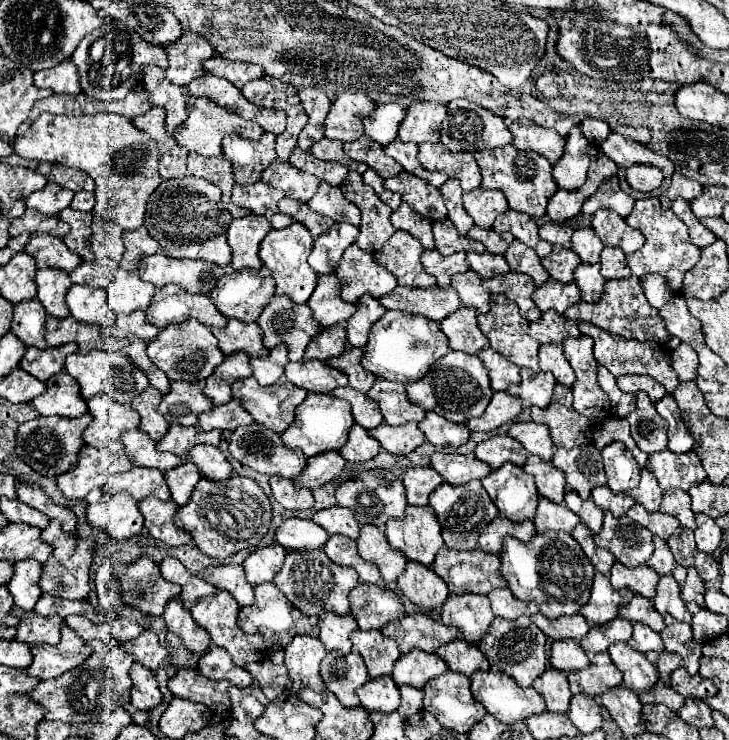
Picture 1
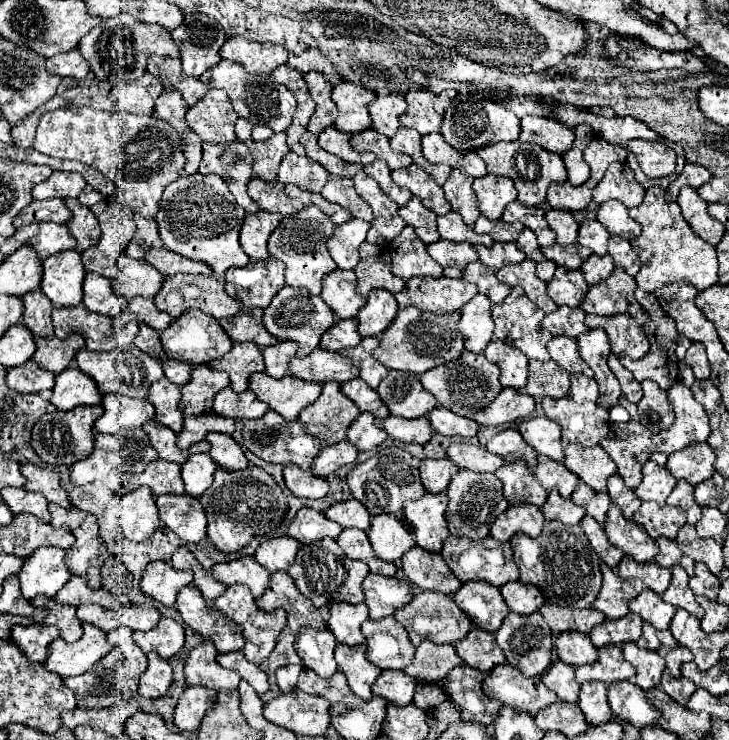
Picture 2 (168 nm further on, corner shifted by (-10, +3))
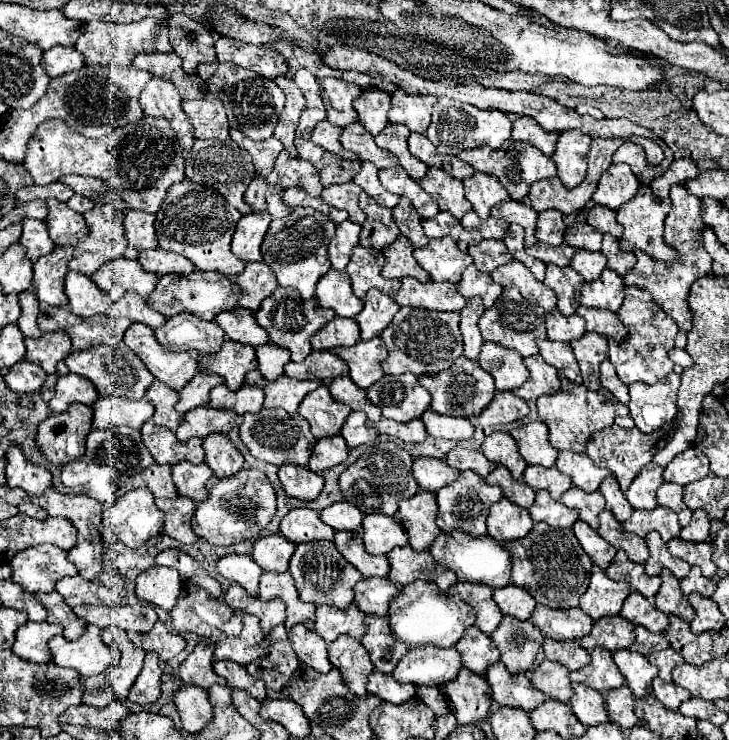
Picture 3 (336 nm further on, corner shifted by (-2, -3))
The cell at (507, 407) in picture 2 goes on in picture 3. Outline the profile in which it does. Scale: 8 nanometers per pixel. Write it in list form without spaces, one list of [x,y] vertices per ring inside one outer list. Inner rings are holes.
[[[496,393],[490,405],[476,417],[470,417],[468,421],[474,427],[492,427],[498,423],[512,423],[528,415],[528,405],[524,399],[518,399],[512,393]]]

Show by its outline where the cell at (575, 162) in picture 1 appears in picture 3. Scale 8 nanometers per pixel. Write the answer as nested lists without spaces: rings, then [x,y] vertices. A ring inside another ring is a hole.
[[[578,129],[560,133],[552,161],[556,163],[558,177],[566,187],[576,187],[578,183],[582,183],[586,173],[586,151],[590,141],[592,139]]]

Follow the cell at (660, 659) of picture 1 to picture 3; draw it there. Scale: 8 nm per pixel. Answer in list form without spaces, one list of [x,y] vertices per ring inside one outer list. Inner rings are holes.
[[[670,647],[664,649],[664,651],[658,651],[656,655],[650,655],[648,659],[660,669],[658,677],[662,677],[662,681],[666,681],[666,683],[672,681],[672,669],[676,665],[682,665],[684,663],[682,655],[678,651],[674,651],[674,649],[670,649]]]

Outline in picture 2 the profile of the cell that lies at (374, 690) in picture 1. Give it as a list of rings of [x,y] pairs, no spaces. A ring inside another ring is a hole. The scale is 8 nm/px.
[[[382,671],[376,683],[372,685],[372,693],[384,697],[394,705],[408,705],[414,697],[416,681],[404,671]]]

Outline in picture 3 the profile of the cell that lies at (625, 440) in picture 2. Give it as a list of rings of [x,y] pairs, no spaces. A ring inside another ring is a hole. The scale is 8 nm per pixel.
[[[678,415],[660,431],[654,431],[654,433],[642,433],[638,431],[636,427],[634,429],[624,429],[620,425],[610,425],[598,433],[594,433],[588,443],[586,443],[586,455],[598,465],[598,467],[606,467],[612,471],[612,475],[618,479],[620,483],[620,489],[626,491],[632,483],[632,479],[636,477],[636,473],[640,471],[640,467],[644,467],[646,463],[652,461],[654,453],[658,453],[672,437],[674,437],[674,431],[678,431]]]

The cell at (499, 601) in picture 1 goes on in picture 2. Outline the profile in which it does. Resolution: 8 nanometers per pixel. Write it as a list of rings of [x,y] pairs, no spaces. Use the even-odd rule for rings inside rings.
[[[512,581],[512,583],[506,583],[504,587],[500,587],[500,591],[502,591],[502,597],[506,599],[508,607],[518,615],[530,615],[544,605],[544,595],[534,585]]]

